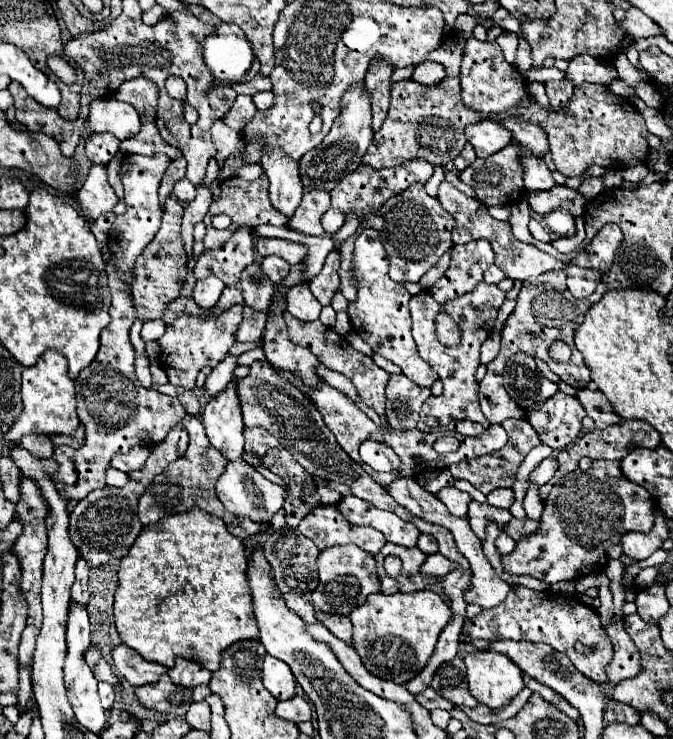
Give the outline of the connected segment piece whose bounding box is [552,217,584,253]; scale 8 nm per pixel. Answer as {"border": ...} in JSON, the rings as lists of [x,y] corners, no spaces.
{"border":[[[582,217],[576,219],[576,233],[572,237],[558,237],[552,241],[552,245],[560,251],[560,253],[572,253],[580,247],[580,243],[584,241],[584,221]]]}

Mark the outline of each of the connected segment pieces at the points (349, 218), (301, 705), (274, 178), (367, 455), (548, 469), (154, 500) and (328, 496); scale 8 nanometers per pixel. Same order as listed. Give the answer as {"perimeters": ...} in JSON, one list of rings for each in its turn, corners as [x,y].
{"perimeters":[[[[354,212],[349,213],[345,217],[344,225],[333,234],[333,240],[335,242],[335,250],[339,250],[341,243],[347,239],[350,235],[356,233],[360,222],[357,215]]],[[[294,697],[290,701],[280,701],[276,707],[276,715],[288,721],[294,721],[294,723],[302,723],[302,721],[312,719],[312,709],[306,699]]],[[[268,149],[262,155],[264,173],[270,179],[270,201],[286,217],[292,217],[302,201],[302,183],[298,163],[284,157],[280,149]]],[[[362,441],[360,445],[360,457],[366,465],[370,465],[374,471],[398,471],[402,461],[398,461],[398,455],[394,453],[394,449],[390,449],[386,443],[380,441]]],[[[554,457],[544,459],[544,461],[530,473],[528,483],[530,483],[530,485],[538,485],[538,487],[542,487],[544,483],[548,483],[548,481],[552,479],[556,467],[558,467],[558,465],[556,465],[556,459],[554,459]]],[[[186,415],[182,419],[182,425],[188,429],[188,435],[190,435],[190,445],[188,445],[188,451],[184,457],[180,457],[178,461],[170,463],[166,471],[162,471],[154,481],[152,485],[146,489],[146,493],[140,497],[140,507],[138,507],[138,517],[142,521],[142,525],[154,525],[158,519],[166,517],[166,515],[172,515],[172,513],[186,513],[190,511],[192,507],[200,507],[208,513],[212,513],[214,517],[220,517],[228,531],[240,539],[248,539],[252,535],[258,535],[262,533],[266,527],[258,525],[258,523],[252,523],[250,519],[244,519],[244,517],[234,517],[232,513],[228,513],[224,509],[224,505],[218,501],[216,497],[216,489],[214,489],[214,483],[218,481],[218,477],[224,473],[224,467],[226,467],[226,457],[222,457],[218,453],[218,449],[214,449],[204,433],[204,425],[200,419],[192,417],[192,415]]],[[[317,487],[317,493],[320,495],[320,503],[324,505],[336,505],[340,501],[340,493],[328,487]]]]}

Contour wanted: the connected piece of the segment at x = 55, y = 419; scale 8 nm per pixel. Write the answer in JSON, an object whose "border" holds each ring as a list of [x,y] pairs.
{"border":[[[46,351],[34,367],[24,369],[22,373],[22,401],[24,413],[4,435],[2,457],[10,457],[12,445],[20,441],[24,433],[42,433],[42,435],[72,435],[80,425],[76,415],[76,399],[74,399],[74,381],[68,377],[68,361],[62,353]]]}

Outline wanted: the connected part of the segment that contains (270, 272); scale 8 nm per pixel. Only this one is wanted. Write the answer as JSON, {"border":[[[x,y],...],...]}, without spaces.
{"border":[[[270,255],[270,257],[262,259],[262,271],[272,279],[272,283],[278,285],[286,277],[286,273],[290,271],[290,265],[286,261],[282,261],[282,257]]]}

